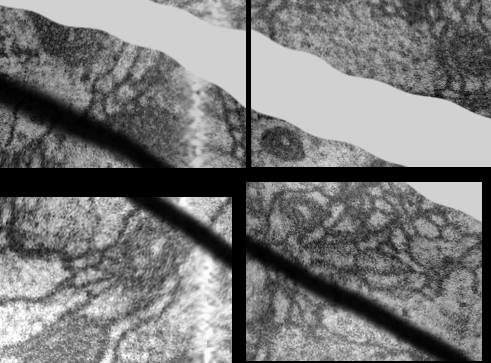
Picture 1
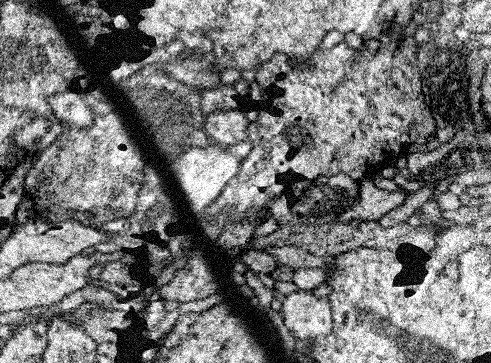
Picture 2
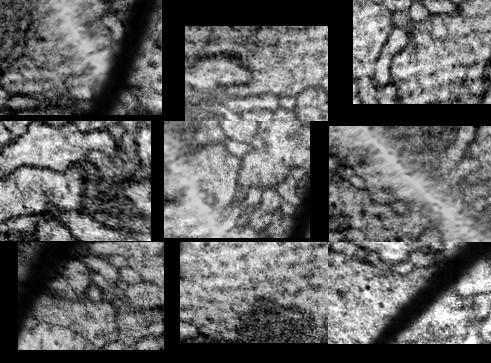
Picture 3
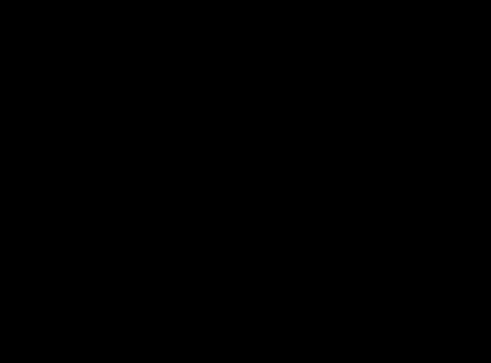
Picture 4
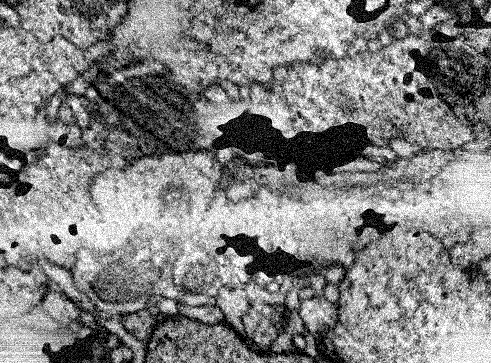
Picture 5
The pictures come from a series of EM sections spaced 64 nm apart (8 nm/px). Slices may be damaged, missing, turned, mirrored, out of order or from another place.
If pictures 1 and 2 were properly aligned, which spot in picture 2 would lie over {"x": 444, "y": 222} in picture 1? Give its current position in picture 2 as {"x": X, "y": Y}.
{"x": 466, "y": 190}

